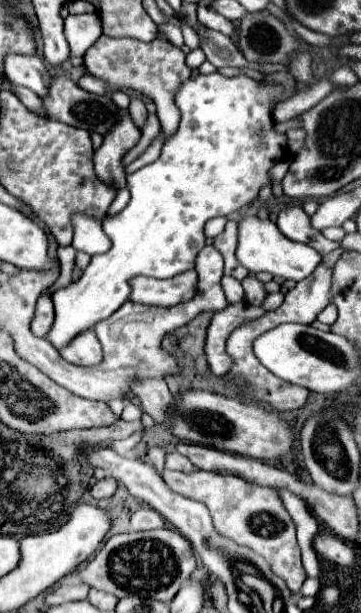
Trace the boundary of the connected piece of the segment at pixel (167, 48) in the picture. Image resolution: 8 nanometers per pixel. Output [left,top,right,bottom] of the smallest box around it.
[85,36,191,140]

